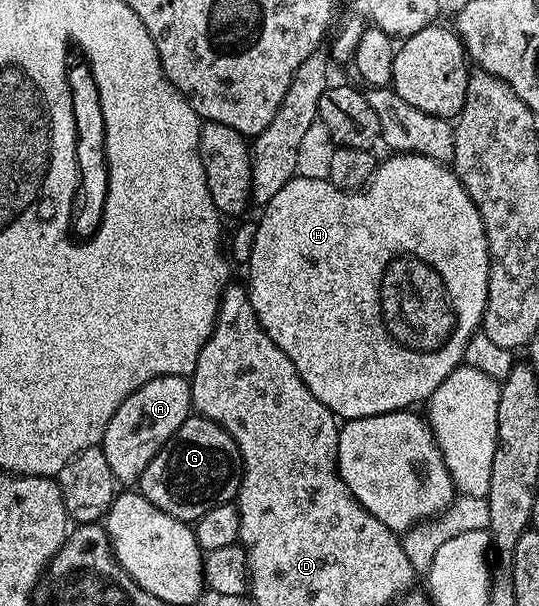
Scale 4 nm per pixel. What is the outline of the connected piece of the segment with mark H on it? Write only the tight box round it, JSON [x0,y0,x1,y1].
[247,153,489,421]

